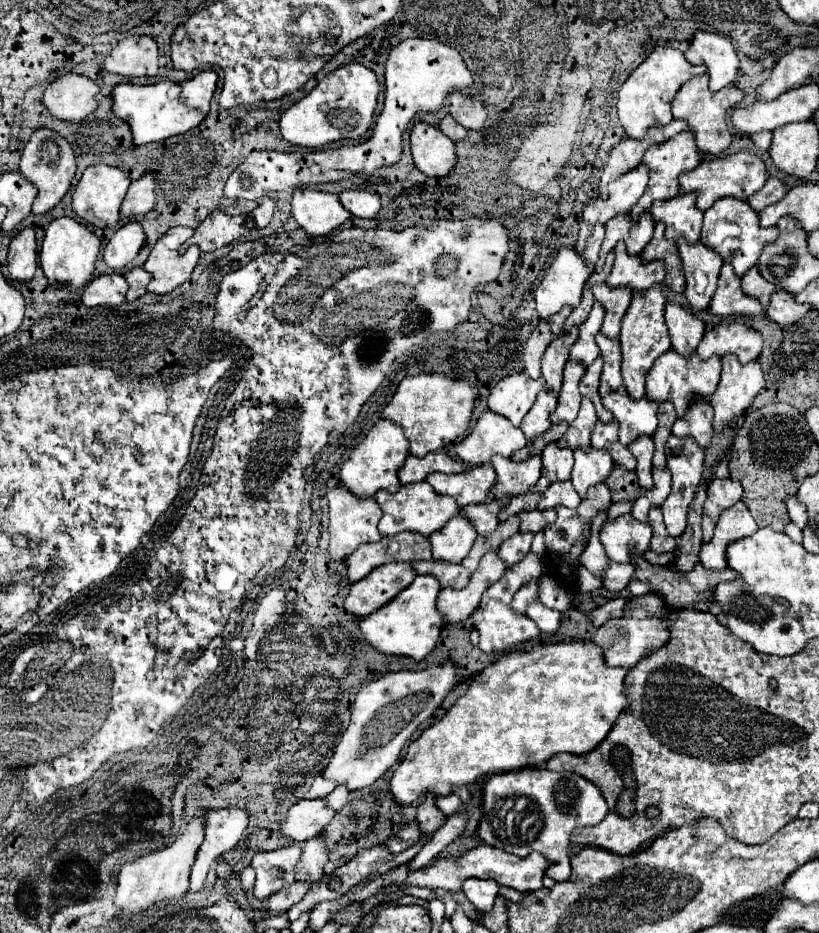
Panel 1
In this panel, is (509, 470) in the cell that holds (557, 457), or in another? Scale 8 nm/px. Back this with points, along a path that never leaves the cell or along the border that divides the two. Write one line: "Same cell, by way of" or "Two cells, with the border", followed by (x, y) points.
Two cells, with the border (531, 491), (531, 489), (534, 487), (534, 484), (538, 482), (541, 476), (543, 466), (541, 454)

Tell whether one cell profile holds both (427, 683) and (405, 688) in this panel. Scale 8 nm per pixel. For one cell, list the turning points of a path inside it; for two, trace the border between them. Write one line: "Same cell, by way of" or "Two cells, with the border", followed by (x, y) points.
Same cell, by way of (413, 679), (400, 684)

